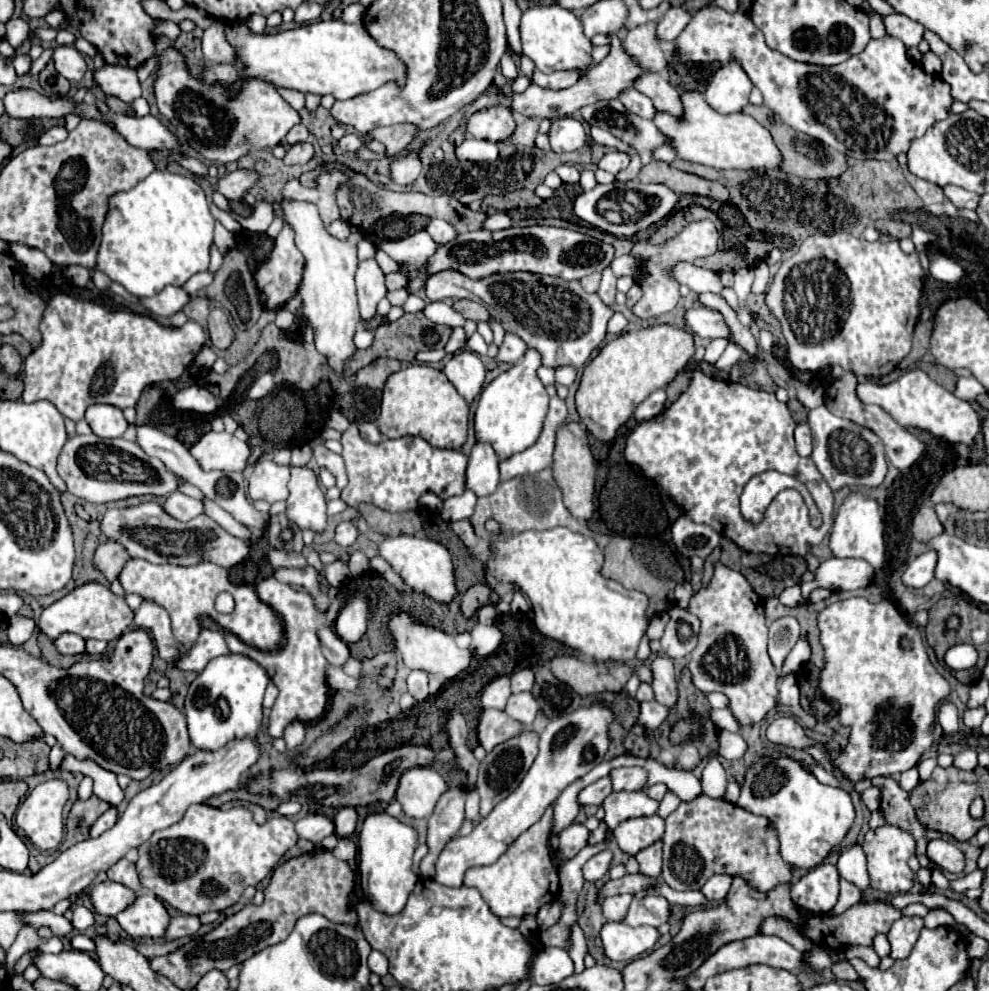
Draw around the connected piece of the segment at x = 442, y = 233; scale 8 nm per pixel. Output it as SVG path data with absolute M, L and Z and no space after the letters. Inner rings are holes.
M431 219L429 225L427 225L427 233L429 233L429 235L435 239L435 243L439 243L439 245L453 241L455 235L457 235L455 229L453 229L447 221L443 221L443 219Z

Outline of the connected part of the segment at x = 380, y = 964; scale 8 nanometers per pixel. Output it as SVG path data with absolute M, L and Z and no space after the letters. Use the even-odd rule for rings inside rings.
M373 951L371 955L369 955L369 969L373 971L373 973L377 973L377 975L387 975L389 973L389 961L387 961L387 957L381 953L381 951Z

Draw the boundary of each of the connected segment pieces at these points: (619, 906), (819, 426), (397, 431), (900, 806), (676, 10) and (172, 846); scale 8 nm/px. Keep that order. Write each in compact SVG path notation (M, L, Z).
M613 895L613 897L607 897L601 903L603 915L609 921L619 921L619 919L623 919L623 915L627 915L627 907L629 907L631 901L633 901L631 895Z
M827 405L809 409L809 425L813 433L811 459L815 461L817 469L833 491L839 491L843 487L875 489L883 483L887 475L883 443L871 429L865 429L849 419L837 417L827 409Z
M417 363L393 373L387 379L377 425L381 435L389 439L417 435L441 449L461 449L461 445L467 441L469 405L455 391L443 371L433 369L431 365Z
M881 775L881 777L873 777L871 783L881 791L881 811L885 815L885 821L889 825L895 825L895 827L911 833L915 843L917 843L917 857L919 857L921 867L933 869L933 863L929 861L929 857L925 853L927 843L931 839L947 839L947 841L953 843L955 839L943 835L943 833L925 829L915 817L915 811L913 811L913 807L909 803L909 793L903 791L895 779Z
M673 5L665 13L665 17L659 21L657 37L661 41L673 41L685 29L685 25L691 21L691 17L693 17L691 9L687 9L685 5Z
M191 805L185 817L163 829L155 831L149 841L139 847L137 871L143 887L151 889L161 901L179 909L181 913L201 915L207 911L223 911L235 905L247 885L257 885L265 879L281 861L285 851L297 843L297 835L293 829L293 821L281 815L273 815L263 825L253 821L253 815L247 807L233 807L229 811L221 811L211 805Z

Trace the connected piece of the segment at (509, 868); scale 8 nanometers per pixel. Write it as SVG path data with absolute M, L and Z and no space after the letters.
M549 807L543 817L529 827L517 841L493 863L487 867L471 867L465 873L465 885L479 889L493 915L497 917L523 917L527 913L537 913L543 905L553 903L557 899L551 889L551 869L553 869L553 851L549 847L551 835L551 815L553 807Z

